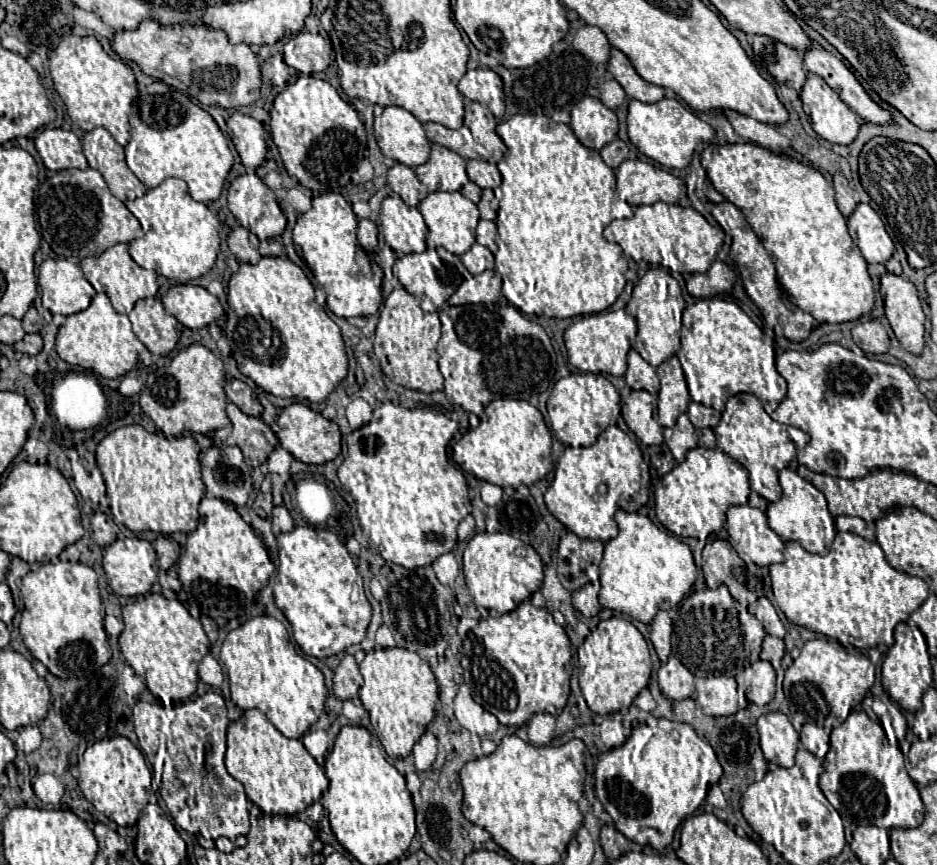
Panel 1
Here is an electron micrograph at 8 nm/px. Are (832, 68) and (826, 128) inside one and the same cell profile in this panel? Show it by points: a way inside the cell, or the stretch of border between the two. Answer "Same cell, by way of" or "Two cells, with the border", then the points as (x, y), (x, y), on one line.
Two cells, with the border (808, 73), (821, 76), (837, 92), (839, 98), (859, 116), (862, 123)

